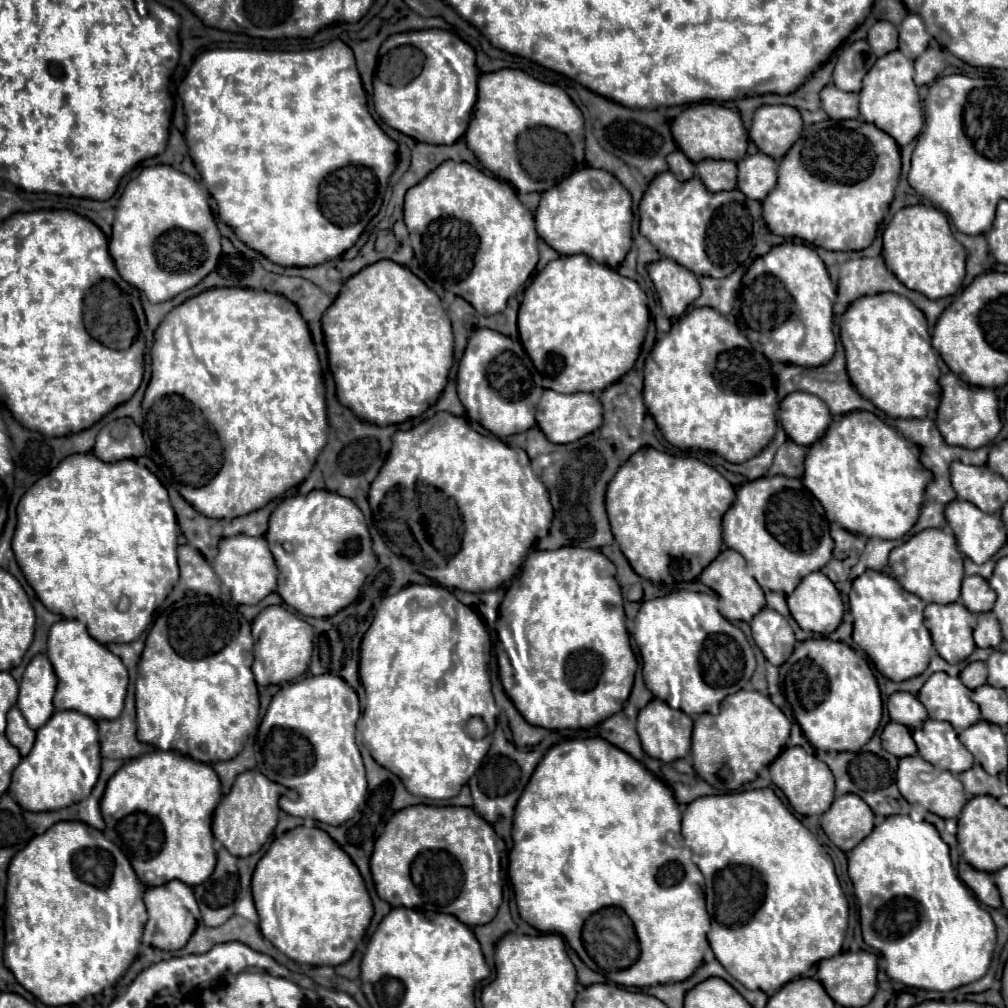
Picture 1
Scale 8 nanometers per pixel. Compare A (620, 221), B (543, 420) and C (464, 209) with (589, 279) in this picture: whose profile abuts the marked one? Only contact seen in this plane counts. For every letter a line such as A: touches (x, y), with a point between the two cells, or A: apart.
A: touches (591, 258)
B: touches (572, 392)
C: touches (528, 281)

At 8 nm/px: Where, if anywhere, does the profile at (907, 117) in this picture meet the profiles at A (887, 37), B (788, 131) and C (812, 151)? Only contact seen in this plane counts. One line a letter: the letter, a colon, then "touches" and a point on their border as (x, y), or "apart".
A: touches (887, 53)
B: apart
C: touches (881, 130)

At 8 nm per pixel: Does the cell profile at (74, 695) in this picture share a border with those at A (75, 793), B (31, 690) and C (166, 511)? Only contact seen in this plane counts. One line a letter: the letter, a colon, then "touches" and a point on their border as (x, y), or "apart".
A: touches (79, 712)
B: touches (56, 680)
C: touches (86, 629)

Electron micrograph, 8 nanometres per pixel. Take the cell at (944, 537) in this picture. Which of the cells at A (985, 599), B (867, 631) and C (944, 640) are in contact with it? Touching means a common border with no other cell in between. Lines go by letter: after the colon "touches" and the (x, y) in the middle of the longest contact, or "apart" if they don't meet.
A: touches (960, 587)
B: touches (906, 588)
C: touches (943, 603)

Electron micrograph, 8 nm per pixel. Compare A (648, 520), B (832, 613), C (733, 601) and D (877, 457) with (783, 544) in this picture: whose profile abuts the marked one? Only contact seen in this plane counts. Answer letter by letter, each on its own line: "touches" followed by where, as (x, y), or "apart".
A: touches (723, 515)
B: touches (802, 579)
C: touches (746, 565)
D: touches (816, 499)

